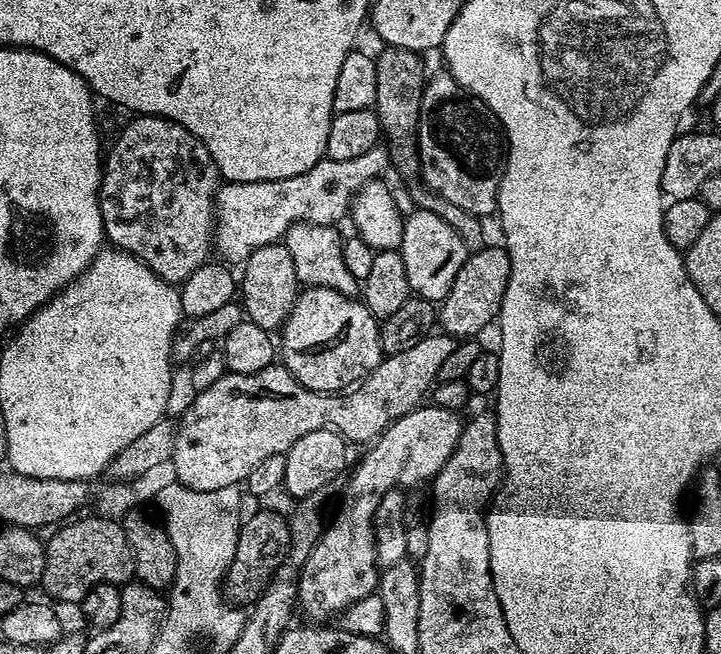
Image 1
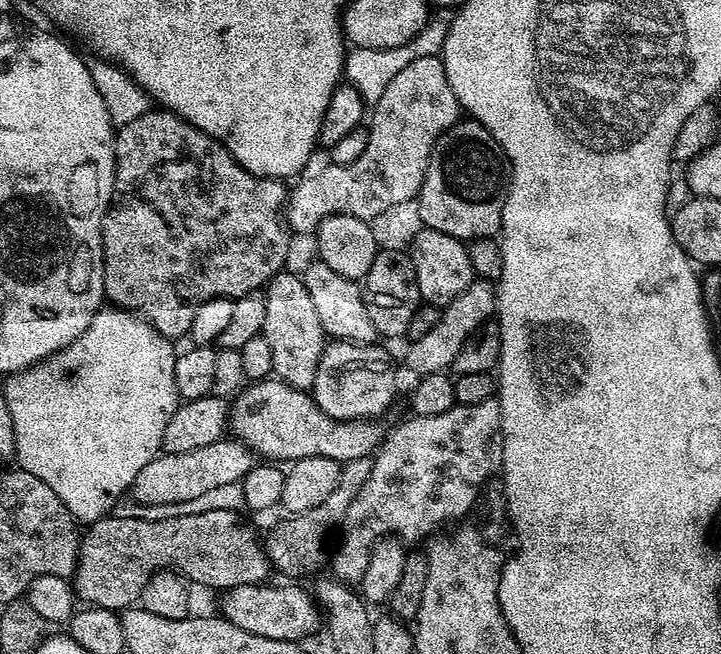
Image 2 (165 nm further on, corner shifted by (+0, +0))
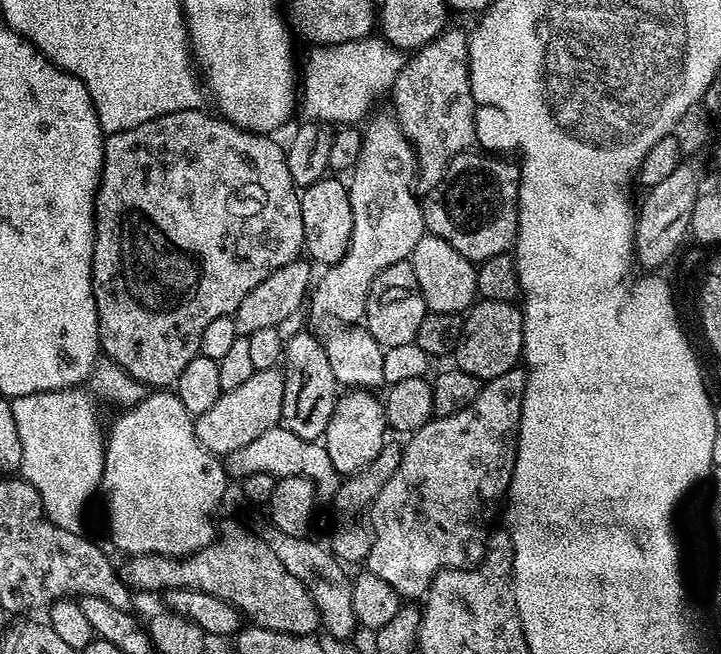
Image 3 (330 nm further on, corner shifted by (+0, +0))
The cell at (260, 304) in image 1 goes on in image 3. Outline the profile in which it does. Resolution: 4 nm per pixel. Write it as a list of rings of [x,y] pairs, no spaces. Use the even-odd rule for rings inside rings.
[[[296,332],[287,337],[282,361],[284,393],[282,394],[283,427],[290,429],[298,438],[320,440],[326,426],[330,426],[330,416],[338,399],[338,385],[334,370],[330,370],[330,358],[326,358],[324,344],[308,332]]]

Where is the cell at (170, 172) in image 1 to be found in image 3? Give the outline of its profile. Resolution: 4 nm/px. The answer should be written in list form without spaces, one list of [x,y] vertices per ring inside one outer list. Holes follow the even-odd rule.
[[[195,108],[194,110],[178,110],[174,114],[162,114],[150,122],[142,122],[142,126],[134,126],[130,130],[111,133],[105,139],[104,169],[100,175],[100,189],[96,192],[96,241],[94,242],[94,250],[92,251],[92,293],[96,299],[96,313],[98,314],[98,326],[100,327],[100,347],[103,355],[111,363],[117,364],[123,372],[130,374],[130,378],[134,378],[139,384],[143,384],[152,390],[164,390],[169,386],[175,385],[190,361],[195,356],[200,355],[202,330],[206,330],[206,326],[210,326],[210,322],[214,318],[218,318],[219,316],[232,316],[236,313],[238,306],[242,306],[242,298],[246,298],[246,294],[250,294],[250,290],[254,290],[254,286],[258,286],[258,282],[262,282],[262,278],[270,278],[270,274],[274,274],[274,270],[286,266],[286,262],[295,260],[301,255],[304,247],[304,231],[302,230],[300,192],[297,189],[296,183],[290,178],[288,153],[285,145],[283,143],[279,144],[278,141],[272,139],[276,138],[263,132],[249,132],[247,128],[240,128],[237,124],[233,124],[231,120],[225,120],[219,114],[213,114],[211,116],[208,110],[201,110],[199,108]]]

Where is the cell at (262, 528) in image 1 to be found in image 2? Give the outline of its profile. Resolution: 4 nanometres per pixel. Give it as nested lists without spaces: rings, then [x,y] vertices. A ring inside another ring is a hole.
[[[363,456],[357,460],[347,461],[340,469],[340,481],[334,486],[333,492],[325,500],[314,506],[314,510],[306,510],[299,514],[289,515],[288,520],[276,524],[268,532],[268,537],[263,537],[262,543],[265,552],[268,553],[268,562],[273,569],[285,572],[285,577],[300,578],[307,572],[312,572],[324,560],[324,543],[328,535],[335,533],[344,522],[346,510],[350,510],[350,502],[358,494],[358,490],[366,484],[366,478],[370,478],[372,460]]]

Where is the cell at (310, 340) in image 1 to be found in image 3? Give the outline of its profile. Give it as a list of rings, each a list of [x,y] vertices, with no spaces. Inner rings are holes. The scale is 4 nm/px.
[[[348,390],[337,399],[334,406],[334,414],[330,416],[330,426],[326,426],[322,443],[341,477],[347,478],[368,468],[370,462],[382,454],[386,443],[384,435],[389,435],[390,429],[381,397],[376,395],[372,390]]]

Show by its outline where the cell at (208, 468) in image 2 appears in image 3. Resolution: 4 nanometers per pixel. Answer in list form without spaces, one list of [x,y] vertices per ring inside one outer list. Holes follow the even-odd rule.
[[[277,426],[258,434],[254,442],[234,450],[226,457],[226,471],[229,477],[243,478],[250,474],[270,474],[274,477],[304,476],[316,488],[316,495],[321,500],[333,501],[342,483],[340,472],[334,469],[334,462],[320,440],[298,438],[290,429]]]

